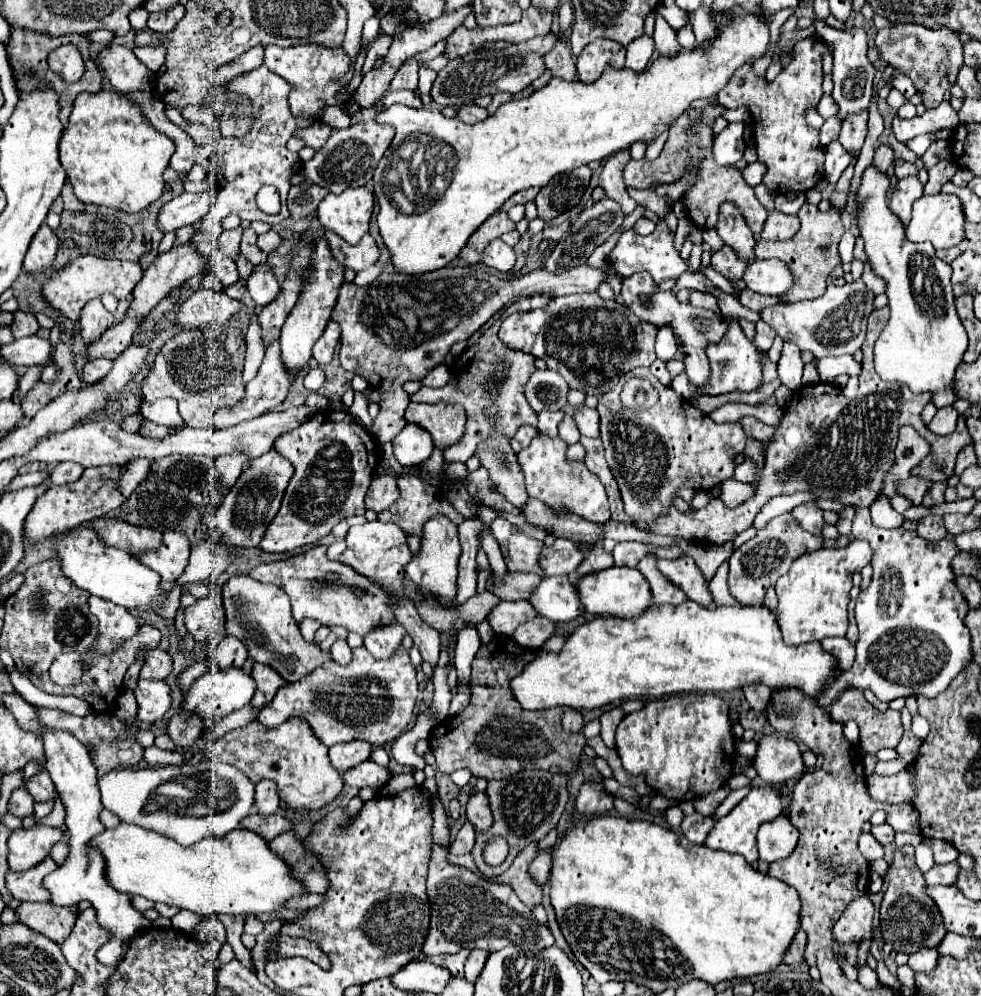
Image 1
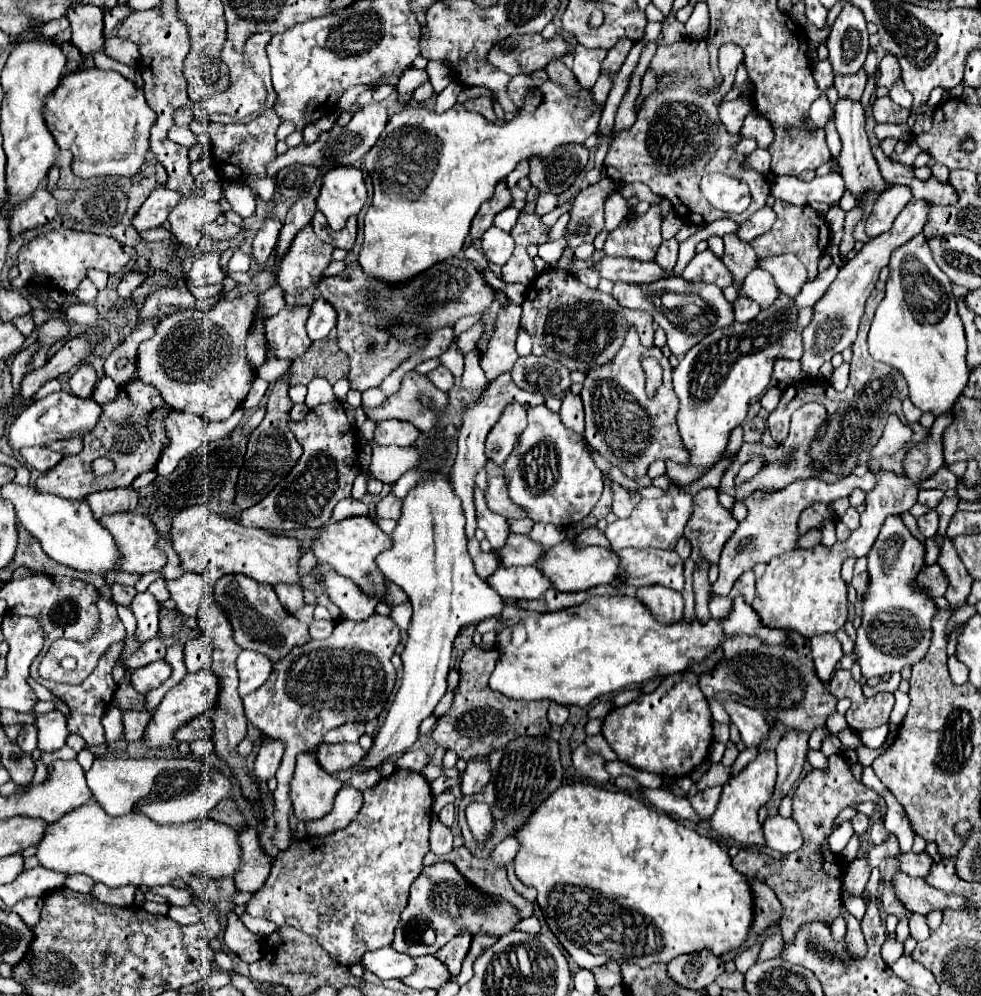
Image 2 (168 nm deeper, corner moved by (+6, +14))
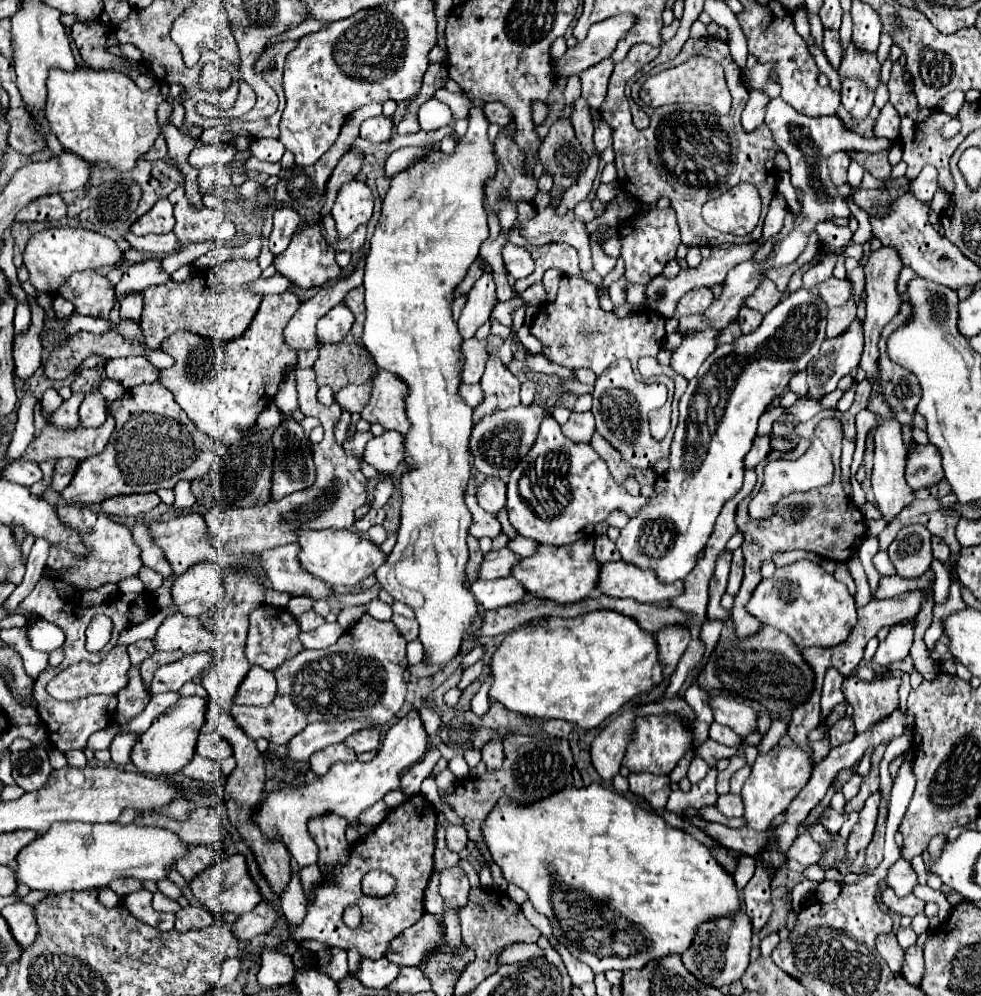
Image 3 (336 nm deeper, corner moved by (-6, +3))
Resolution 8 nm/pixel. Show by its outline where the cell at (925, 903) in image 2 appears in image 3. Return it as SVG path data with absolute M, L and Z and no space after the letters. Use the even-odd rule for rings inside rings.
M890 887L882 889L880 899L882 899L882 903L884 903L890 911L894 911L894 913L898 913L898 915L908 915L908 917L916 917L918 913L924 911L924 905L926 905L922 899L918 899L918 897L914 897L914 895L898 897Z

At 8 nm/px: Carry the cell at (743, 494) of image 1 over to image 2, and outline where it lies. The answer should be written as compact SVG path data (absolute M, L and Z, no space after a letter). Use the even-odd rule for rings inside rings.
M866 472L864 478L858 476L846 476L834 484L826 484L824 480L818 478L808 478L808 480L798 480L792 482L790 486L786 486L780 492L774 492L770 496L766 496L764 500L756 500L756 498L748 498L746 506L748 506L748 516L744 522L738 524L736 532L732 534L732 538L724 544L722 556L720 556L720 576L716 580L716 584L710 590L710 598L712 596L728 596L728 592L732 590L732 584L736 582L736 578L740 574L744 574L746 570L754 568L758 562L770 562L774 556L780 556L788 550L796 548L796 540L798 540L798 516L802 514L802 510L806 510L808 506L812 506L814 502L823 502L828 504L834 500L848 496L846 490L854 490L860 488L864 492L872 490L872 472Z

